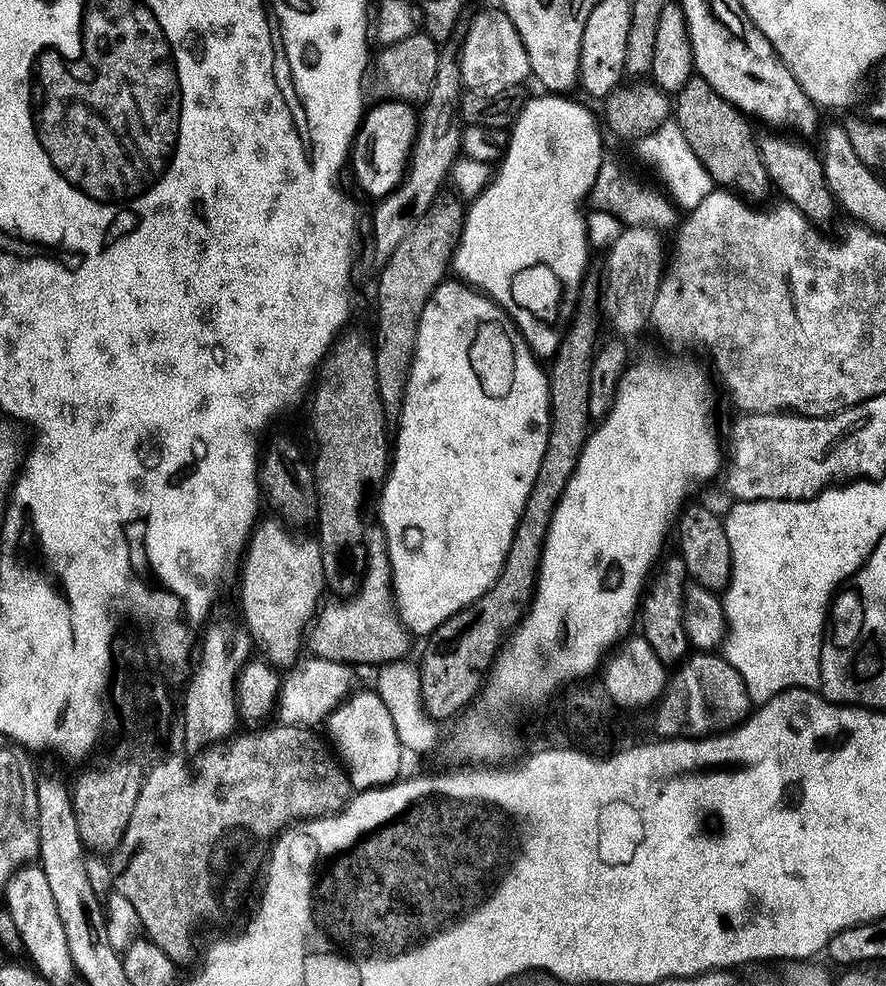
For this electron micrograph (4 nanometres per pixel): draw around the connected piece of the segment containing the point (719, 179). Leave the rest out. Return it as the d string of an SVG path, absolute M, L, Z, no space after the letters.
M693 75L692 79L686 82L686 86L682 86L682 90L675 93L674 119L697 156L698 162L706 168L716 186L729 189L752 202L763 201L760 199L767 194L768 188L770 189L768 171L762 162L757 133L752 133L745 113L730 102L726 102L726 98L719 96L701 76Z

